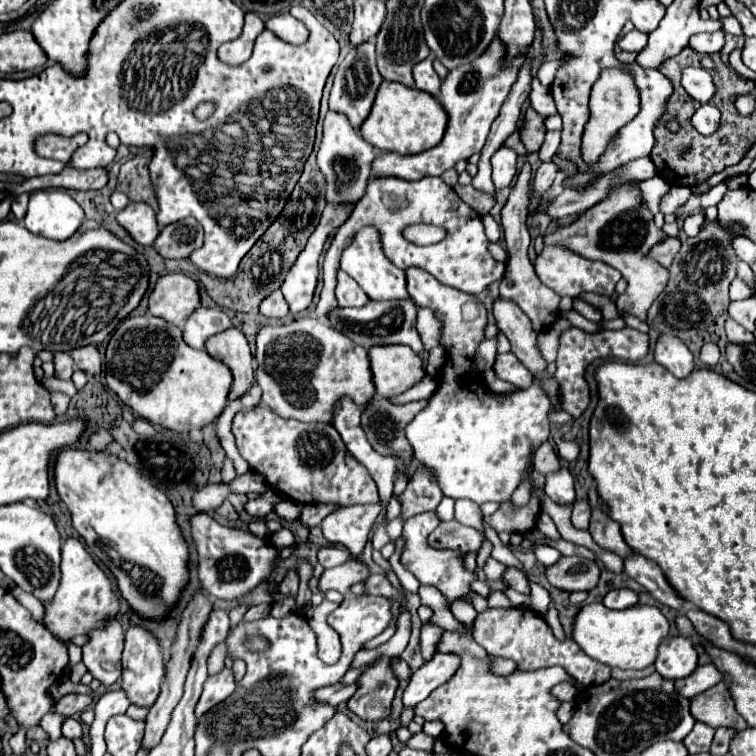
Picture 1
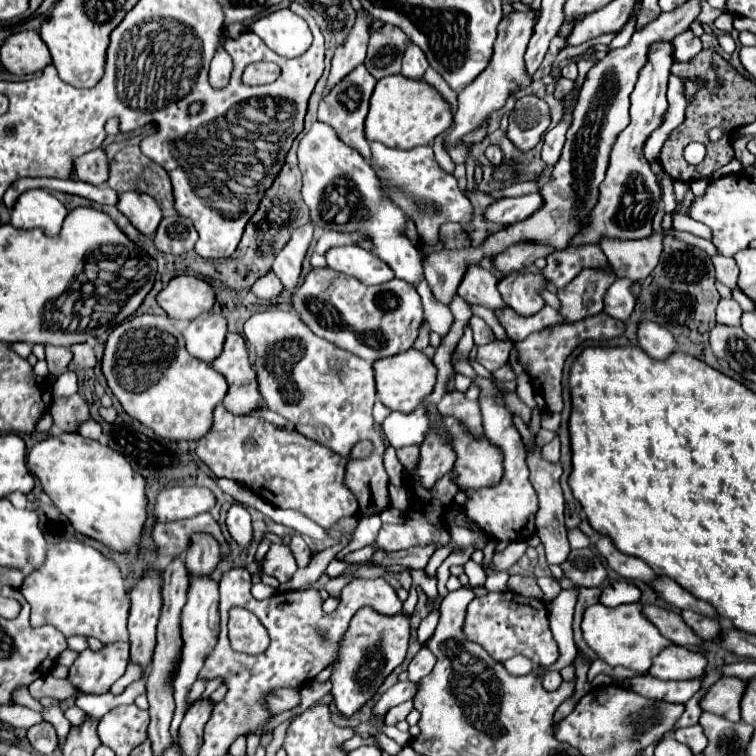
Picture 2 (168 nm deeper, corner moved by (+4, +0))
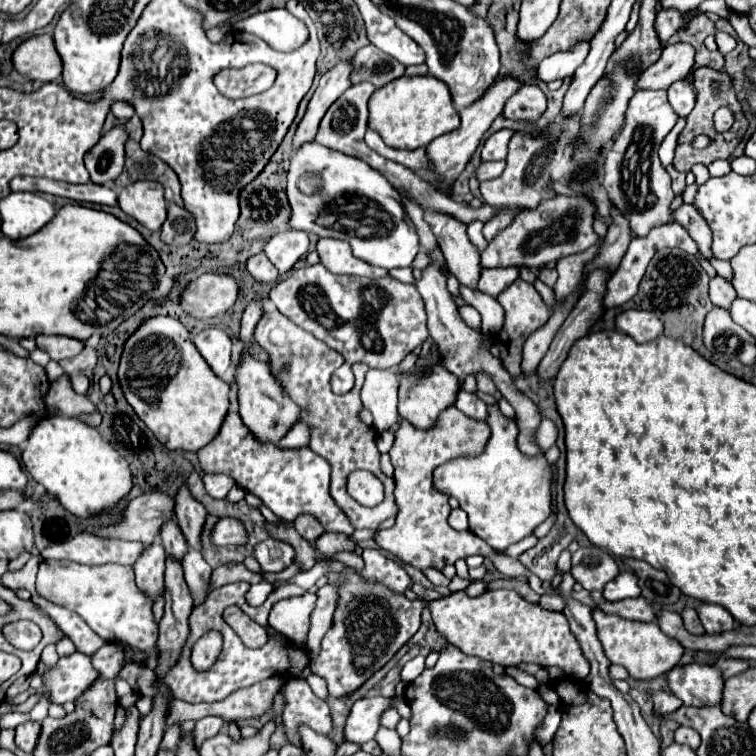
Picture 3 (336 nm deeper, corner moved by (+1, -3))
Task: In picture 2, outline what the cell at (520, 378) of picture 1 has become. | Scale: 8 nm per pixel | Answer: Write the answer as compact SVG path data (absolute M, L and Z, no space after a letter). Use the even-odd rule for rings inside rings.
M492 341L484 347L478 347L476 361L486 367L488 371L496 371L498 367L504 367L508 363L508 353L510 353L510 341Z

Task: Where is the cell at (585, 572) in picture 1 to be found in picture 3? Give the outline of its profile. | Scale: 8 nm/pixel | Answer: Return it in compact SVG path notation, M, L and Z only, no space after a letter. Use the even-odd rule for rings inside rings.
M579 548L571 558L571 574L585 590L603 590L619 570L611 554L603 548Z

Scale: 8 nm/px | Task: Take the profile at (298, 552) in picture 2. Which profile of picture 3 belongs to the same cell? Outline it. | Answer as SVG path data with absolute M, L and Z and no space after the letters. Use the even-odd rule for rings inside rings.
M302 514L295 520L296 530L301 532L301 536L308 541L315 541L324 532L323 526L317 518L310 514Z

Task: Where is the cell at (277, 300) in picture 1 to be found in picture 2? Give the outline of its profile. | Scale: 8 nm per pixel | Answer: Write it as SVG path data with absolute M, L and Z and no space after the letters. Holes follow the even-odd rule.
M268 273L264 277L260 277L254 285L252 285L252 293L262 299L262 301L270 301L276 303L278 295L282 293L282 283L278 281L278 277L274 273Z

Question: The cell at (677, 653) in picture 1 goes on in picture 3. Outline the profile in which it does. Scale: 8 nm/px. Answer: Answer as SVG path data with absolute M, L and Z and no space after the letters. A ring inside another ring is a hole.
M695 662L675 666L667 674L667 682L683 706L719 706L723 700L725 678L717 666Z

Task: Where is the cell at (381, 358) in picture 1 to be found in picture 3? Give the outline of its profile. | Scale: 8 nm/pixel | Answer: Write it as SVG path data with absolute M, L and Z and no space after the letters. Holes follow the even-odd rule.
M433 366L423 376L405 372L399 386L399 416L409 420L415 428L429 430L435 426L439 414L447 410L451 404L455 404L455 396L459 390L461 390L459 380L455 380L455 376L451 376L451 372L447 372L443 366Z

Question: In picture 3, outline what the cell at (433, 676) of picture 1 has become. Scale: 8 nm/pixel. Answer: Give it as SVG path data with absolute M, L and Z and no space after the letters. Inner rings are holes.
M383 696L357 700L345 720L345 730L343 730L345 742L365 744L367 740L373 740L375 732L379 730L379 716L387 708L391 708L391 702L389 698Z

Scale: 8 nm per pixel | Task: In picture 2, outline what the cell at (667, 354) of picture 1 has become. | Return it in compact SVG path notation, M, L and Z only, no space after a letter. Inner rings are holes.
M644 321L640 325L638 341L640 341L640 349L644 349L652 359L660 359L660 361L670 357L678 349L672 333L650 321Z

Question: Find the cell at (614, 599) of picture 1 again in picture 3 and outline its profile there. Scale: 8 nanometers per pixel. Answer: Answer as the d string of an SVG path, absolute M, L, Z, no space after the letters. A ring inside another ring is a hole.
M625 570L625 572L619 572L619 576L611 582L607 582L605 590L603 590L603 596L607 600L623 600L623 598L637 598L641 592L639 592L639 586L637 586L637 580L635 580L635 574Z

